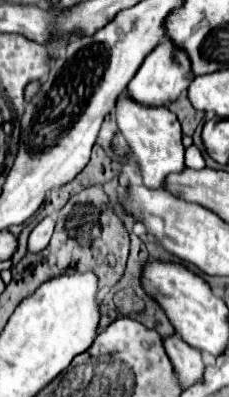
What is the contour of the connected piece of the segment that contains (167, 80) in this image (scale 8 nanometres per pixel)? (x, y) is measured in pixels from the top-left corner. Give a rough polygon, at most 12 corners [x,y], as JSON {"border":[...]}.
{"border":[[163,39],[127,95],[169,105],[193,81],[185,49]]}

